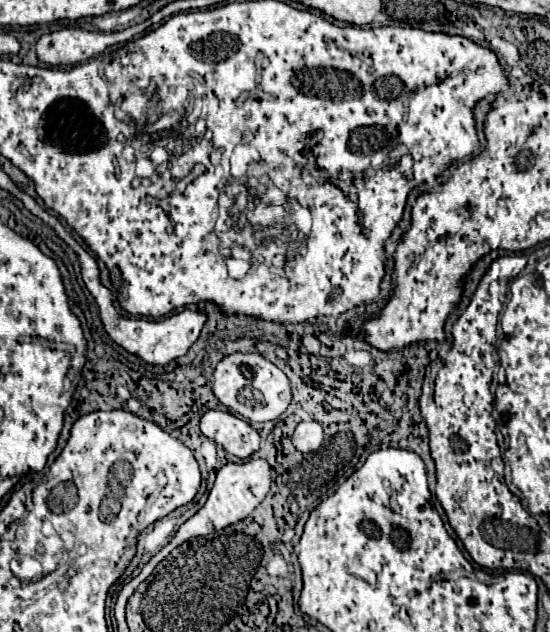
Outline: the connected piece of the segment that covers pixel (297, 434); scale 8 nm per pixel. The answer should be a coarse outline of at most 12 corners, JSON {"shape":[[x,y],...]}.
{"shape":[[300,422],[292,444],[300,452],[314,452],[322,444],[322,426]]}

